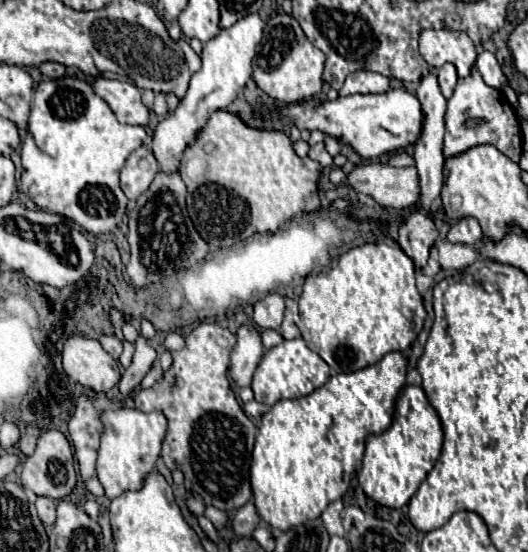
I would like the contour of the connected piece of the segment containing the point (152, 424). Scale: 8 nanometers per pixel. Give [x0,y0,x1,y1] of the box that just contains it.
[96,407,166,499]

